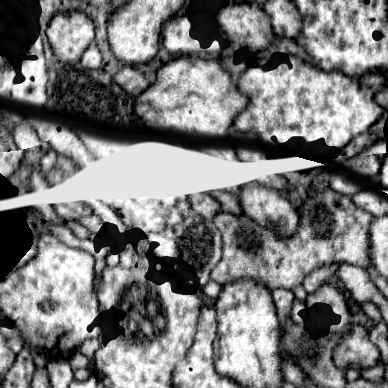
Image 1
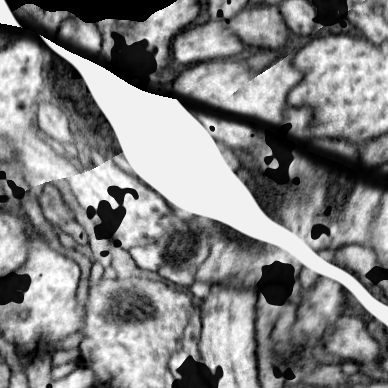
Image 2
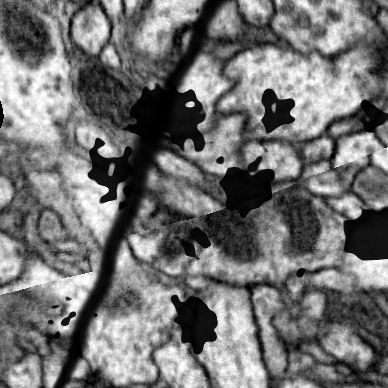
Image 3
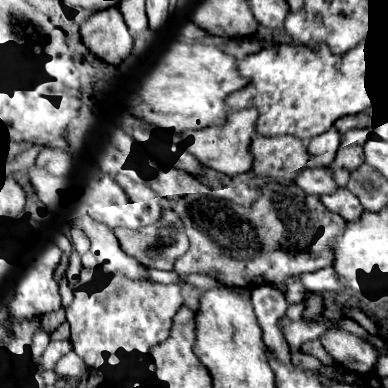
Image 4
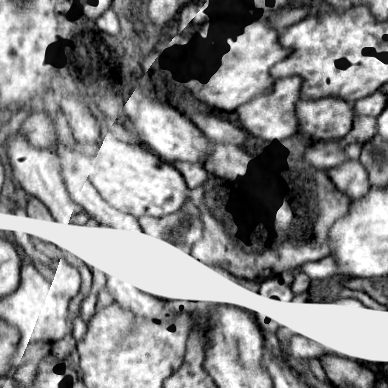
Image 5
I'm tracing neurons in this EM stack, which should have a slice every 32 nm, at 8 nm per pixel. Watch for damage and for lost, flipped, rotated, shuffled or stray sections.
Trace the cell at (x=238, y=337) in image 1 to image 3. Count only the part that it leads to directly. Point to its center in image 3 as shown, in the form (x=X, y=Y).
(x=226, y=343)

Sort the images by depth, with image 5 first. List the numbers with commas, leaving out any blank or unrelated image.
5, 4, 3, 2, 1

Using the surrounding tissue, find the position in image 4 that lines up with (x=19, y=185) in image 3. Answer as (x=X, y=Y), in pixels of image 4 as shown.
(x=28, y=191)

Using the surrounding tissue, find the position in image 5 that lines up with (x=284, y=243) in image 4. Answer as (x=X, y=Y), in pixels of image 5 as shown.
(x=292, y=232)

